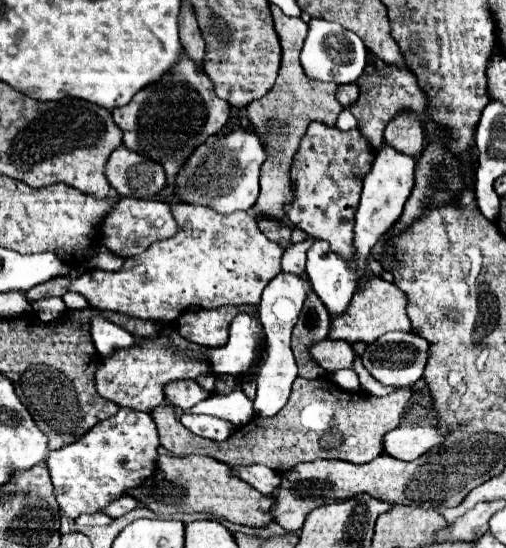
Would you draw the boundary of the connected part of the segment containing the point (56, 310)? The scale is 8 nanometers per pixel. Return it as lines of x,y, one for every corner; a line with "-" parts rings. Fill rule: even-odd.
43,298
43,300
33,302
31,306
33,306
33,310
37,312
39,320
43,320
43,322
57,320
57,318
67,310
63,298

